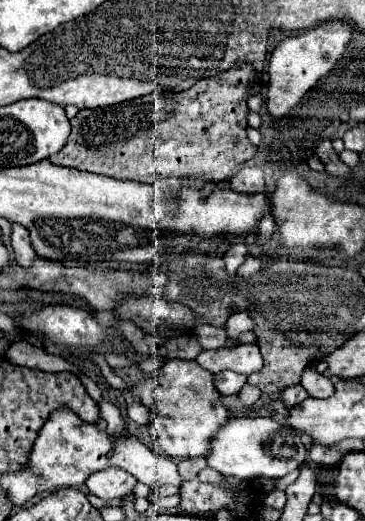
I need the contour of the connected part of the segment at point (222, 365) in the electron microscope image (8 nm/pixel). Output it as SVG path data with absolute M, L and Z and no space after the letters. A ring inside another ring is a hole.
M256 343L238 345L234 349L222 347L216 350L204 350L196 357L196 361L213 375L220 373L222 369L250 375L254 371L260 371L264 365L262 355L260 355L260 347Z

